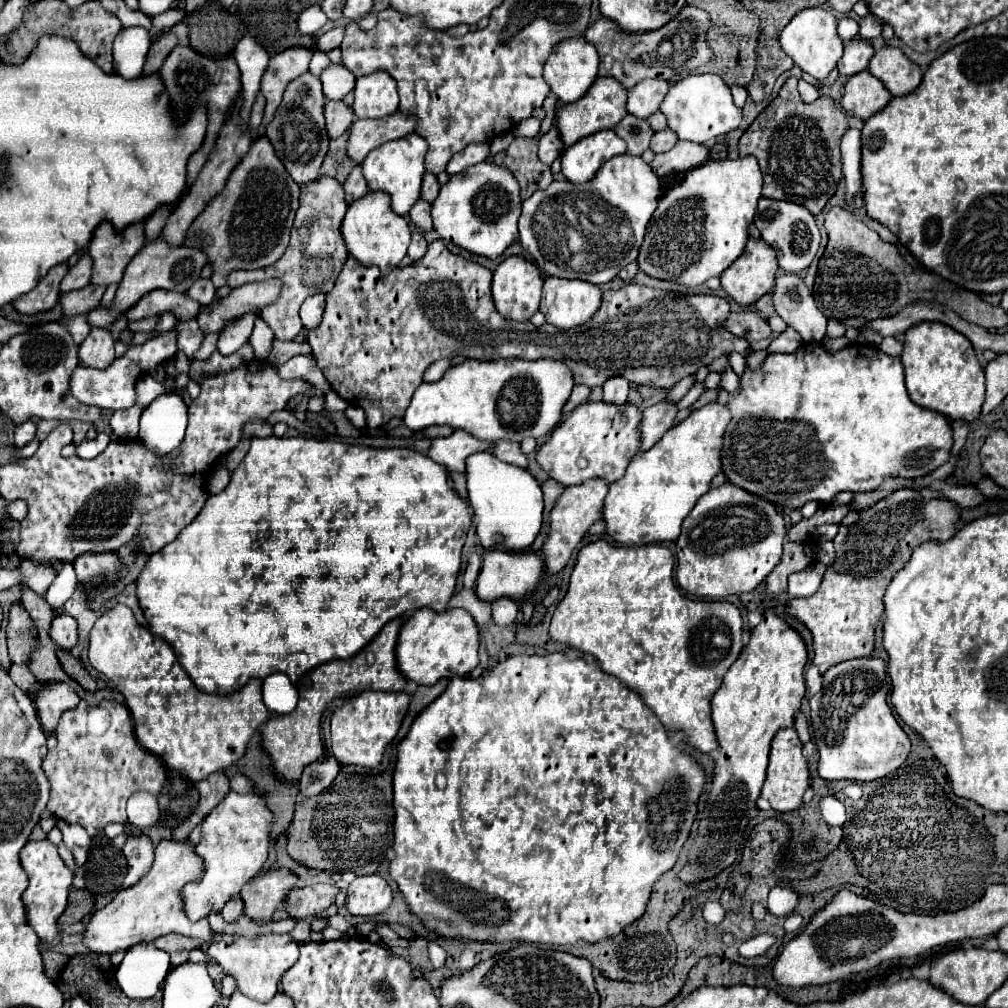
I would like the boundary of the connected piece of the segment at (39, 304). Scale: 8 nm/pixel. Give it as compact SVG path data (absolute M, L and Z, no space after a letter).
M61 263L57 267L51 267L49 273L39 281L39 285L25 293L23 297L19 297L13 305L19 313L27 313L27 315L35 315L39 311L47 311L55 305L57 297L59 297L59 283L65 277L69 265Z

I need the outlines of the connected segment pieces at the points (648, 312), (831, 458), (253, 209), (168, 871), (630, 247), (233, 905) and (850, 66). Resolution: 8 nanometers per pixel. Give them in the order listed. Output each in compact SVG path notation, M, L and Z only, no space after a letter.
M439 239L439 241L433 241L427 249L427 255L421 257L421 261L415 261L407 267L395 267L389 275L381 275L381 271L377 267L365 267L361 265L357 259L349 257L345 261L345 267L341 269L339 277L337 277L337 283L333 287L331 293L327 293L327 305L325 305L325 313L323 313L323 321L311 329L307 333L307 341L313 349L313 355L315 355L315 361L317 361L317 367L323 371L325 379L329 381L331 389L341 397L345 399L349 405L357 405L361 409L365 409L367 413L367 427L381 427L385 423L389 423L393 417L403 417L405 415L405 409L409 407L409 401L415 393L415 389L421 385L421 377L423 377L423 371L435 363L437 359L441 357L467 357L467 359L485 359L485 361L491 361L491 359L509 359L509 357L519 357L519 359L543 359L543 357L551 357L551 359L557 359L561 363L565 363L571 371L573 371L573 381L577 385L587 385L587 387L595 387L595 385L603 385L605 379L609 377L615 377L615 375L623 375L627 377L631 383L637 383L637 385L649 385L649 387L673 387L675 383L679 383L685 375L691 375L695 373L701 365L709 365L713 359L721 357L721 355L729 355L733 351L741 353L743 357L749 357L753 353L751 345L745 341L745 339L739 339L735 337L733 333L725 331L725 319L729 317L729 301L723 299L723 297L717 297L717 295L679 295L679 293L669 293L669 291L661 291L661 289L653 289L653 287L647 287L647 285L639 285L639 283L631 283L631 285L625 285L621 289L609 289L603 293L603 299L601 299L601 307L597 309L597 313L591 317L591 321L583 323L583 325L577 325L573 329L557 329L549 323L541 325L541 327L535 327L531 321L525 321L525 323L519 323L519 321L513 321L513 319L505 319L497 313L495 305L493 305L493 297L491 297L491 279L493 279L493 273L489 269L485 269L483 265L479 263L473 263L473 261L467 261L463 259L461 255L453 255L445 243Z
M803 343L795 353L769 355L761 369L757 369L757 371L745 369L745 373L741 375L741 393L731 395L727 407L733 415L733 419L725 431L723 473L729 477L731 483L775 503L781 513L785 513L785 509L791 511L795 507L803 507L807 501L817 501L821 505L827 505L833 501L833 497L839 491L869 493L869 491L875 491L889 477L923 477L923 475L929 475L931 471L935 471L937 467L941 467L951 457L951 447L953 447L951 421L947 417L943 417L941 413L935 413L931 409L923 409L923 407L915 405L909 399L907 389L905 389L901 359L891 357L891 355L883 353L881 349L871 347L871 345L859 345L857 343L857 345L849 345L837 353L827 353L821 343Z
M265 135L253 137L249 151L241 159L241 163L231 171L223 191L209 201L205 211L193 221L189 233L187 233L187 245L201 247L209 261L213 263L213 277L211 281L215 283L217 289L227 285L227 277L235 269L261 269L271 263L275 263L285 247L289 245L289 231L293 225L295 211L299 207L299 185L289 177L285 171L283 163L277 159L269 139Z
M161 839L155 849L155 861L147 875L141 877L133 887L121 889L109 905L97 909L85 929L85 945L93 953L113 953L117 949L129 949L139 941L153 941L167 933L181 933L203 943L213 941L213 931L207 919L191 921L185 915L181 891L185 883L197 883L205 875L205 863L195 851L195 845L189 839Z
M629 153L609 159L601 171L597 171L593 181L571 183L553 181L547 189L537 191L533 197L523 201L523 211L519 217L519 241L535 257L539 267L553 277L583 279L589 283L607 283L631 261L637 259L647 223L657 209L661 195L661 183L657 173L641 159Z
M233 895L233 899L229 899L229 903L225 903L221 911L225 921L235 921L241 913L243 913L243 899L239 895Z
M863 41L863 43L851 43L851 45L847 45L841 61L837 63L839 75L851 77L851 75L855 75L855 73L865 71L871 57L873 57L873 47L871 47L871 43Z

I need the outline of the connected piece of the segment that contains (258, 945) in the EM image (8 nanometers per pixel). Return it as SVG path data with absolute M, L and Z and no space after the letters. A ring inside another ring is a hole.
M265 933L257 937L237 937L233 943L211 943L207 949L207 955L223 967L225 973L233 975L237 979L237 987L245 991L247 997L255 1001L271 1001L273 995L279 989L279 981L283 973L297 961L299 957L299 945L291 935L279 935L279 933Z

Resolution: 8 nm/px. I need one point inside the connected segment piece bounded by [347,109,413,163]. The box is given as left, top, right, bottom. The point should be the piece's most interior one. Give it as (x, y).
(366, 134)

